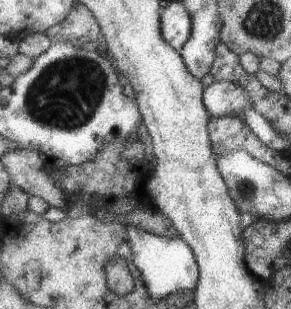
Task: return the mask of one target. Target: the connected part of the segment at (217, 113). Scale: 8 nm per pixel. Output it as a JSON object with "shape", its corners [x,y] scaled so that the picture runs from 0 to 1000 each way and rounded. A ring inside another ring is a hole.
{"shape":[[[739,262],[701,298],[701,337],[725,382],[832,375],[866,353],[856,298],[808,265]]]}

